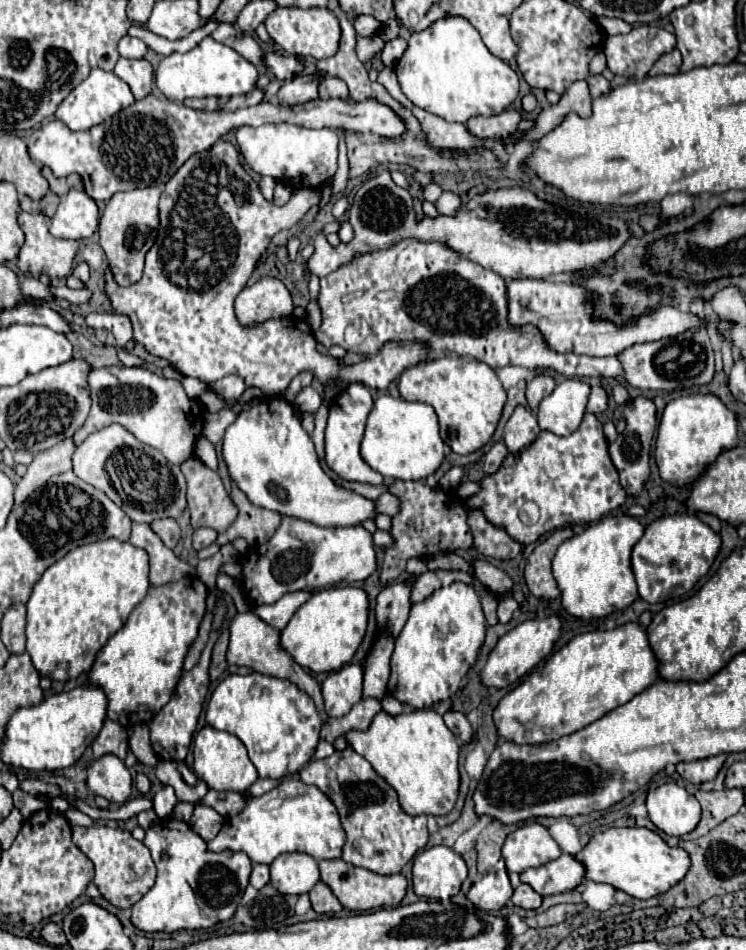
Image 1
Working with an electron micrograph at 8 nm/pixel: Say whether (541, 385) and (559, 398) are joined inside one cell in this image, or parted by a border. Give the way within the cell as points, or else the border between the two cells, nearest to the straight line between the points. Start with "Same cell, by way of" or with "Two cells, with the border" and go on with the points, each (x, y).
Two cells, with the border (536, 413), (540, 406), (540, 403), (542, 402), (542, 399), (550, 395), (550, 393), (552, 393), (554, 387), (558, 384), (558, 381)

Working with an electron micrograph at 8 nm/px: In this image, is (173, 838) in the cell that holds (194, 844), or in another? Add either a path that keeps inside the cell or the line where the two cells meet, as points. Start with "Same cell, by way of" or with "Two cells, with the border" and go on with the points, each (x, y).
Same cell, by way of (185, 839)

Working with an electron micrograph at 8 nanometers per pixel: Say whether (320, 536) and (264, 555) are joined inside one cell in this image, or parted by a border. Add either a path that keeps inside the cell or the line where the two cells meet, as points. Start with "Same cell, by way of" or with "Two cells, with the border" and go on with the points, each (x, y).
Same cell, by way of (314, 545), (295, 542)

